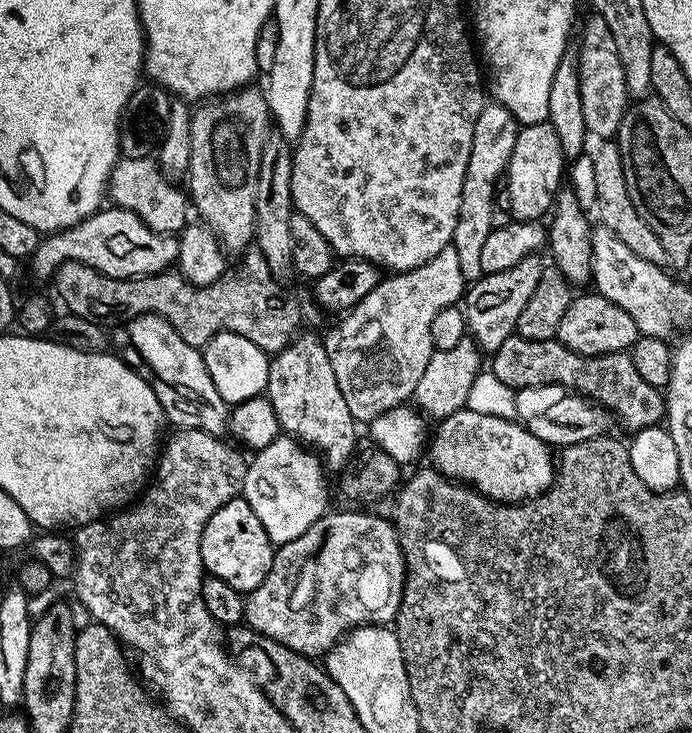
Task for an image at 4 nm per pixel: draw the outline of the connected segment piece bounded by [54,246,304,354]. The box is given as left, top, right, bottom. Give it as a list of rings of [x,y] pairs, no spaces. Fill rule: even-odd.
[[[245,248],[239,260],[236,272],[229,271],[201,288],[176,270],[123,280],[110,278],[82,262],[66,262],[58,266],[54,285],[61,302],[68,307],[65,309],[74,316],[104,322],[116,320],[119,316],[131,318],[154,314],[170,322],[170,326],[178,330],[182,342],[190,342],[190,346],[201,350],[209,347],[222,333],[233,332],[254,342],[258,350],[278,353],[301,331],[304,308],[294,293],[284,292],[285,285],[272,277],[270,266],[266,266],[266,258],[259,248]]]

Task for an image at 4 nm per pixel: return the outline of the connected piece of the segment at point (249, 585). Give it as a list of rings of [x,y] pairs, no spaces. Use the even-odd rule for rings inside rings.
[[[237,498],[223,504],[210,522],[206,522],[200,549],[207,575],[222,578],[222,582],[230,582],[234,590],[247,594],[260,585],[262,578],[266,578],[272,565],[274,545],[262,522],[258,522],[258,514],[254,514],[243,498]]]

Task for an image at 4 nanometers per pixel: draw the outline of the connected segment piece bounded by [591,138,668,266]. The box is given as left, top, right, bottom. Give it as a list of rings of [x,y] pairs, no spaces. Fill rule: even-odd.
[[[604,138],[599,141],[596,152],[591,153],[594,162],[594,186],[598,190],[595,211],[600,212],[599,223],[603,227],[609,228],[619,240],[626,242],[638,258],[646,258],[646,262],[654,262],[661,266],[667,265],[668,255],[666,250],[662,250],[662,242],[658,242],[658,237],[650,226],[642,219],[642,214],[634,210],[634,202],[630,202],[630,190],[626,190],[626,170],[622,170],[622,154],[616,145],[615,139]]]

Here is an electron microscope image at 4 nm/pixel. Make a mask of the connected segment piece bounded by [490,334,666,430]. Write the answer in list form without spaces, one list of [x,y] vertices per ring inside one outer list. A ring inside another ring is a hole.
[[[513,334],[498,346],[496,352],[491,353],[490,370],[506,386],[511,388],[529,388],[539,384],[560,384],[563,388],[571,388],[574,392],[579,392],[581,396],[586,396],[594,403],[607,408],[617,421],[620,420],[631,430],[657,427],[666,416],[666,396],[663,391],[650,382],[645,382],[638,375],[638,370],[634,367],[631,355],[628,352],[615,352],[614,354],[602,354],[601,356],[583,356],[566,346],[562,346],[559,340],[527,340],[521,336]]]

